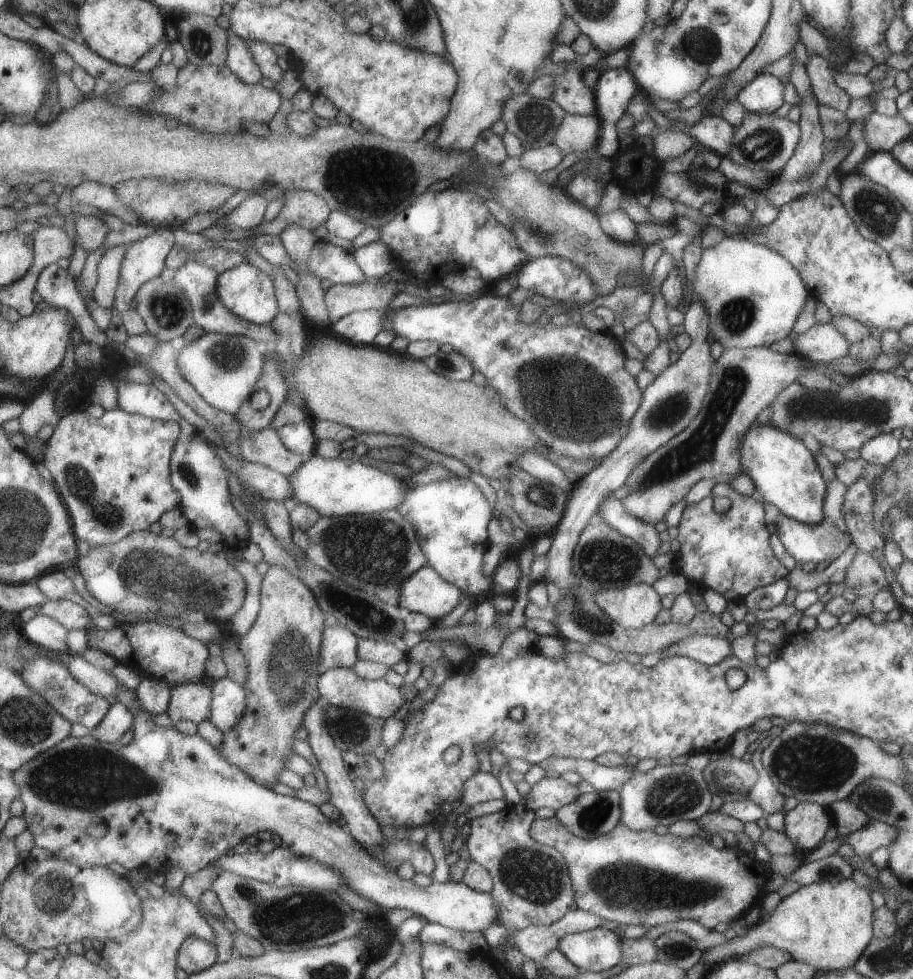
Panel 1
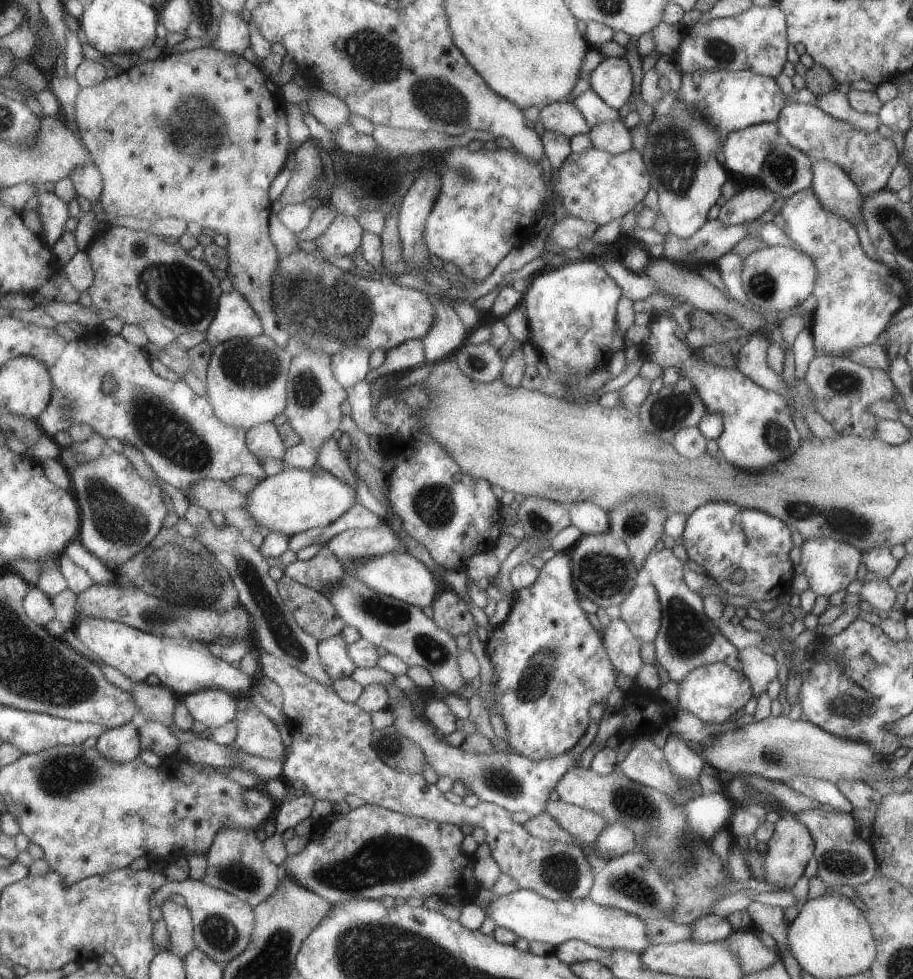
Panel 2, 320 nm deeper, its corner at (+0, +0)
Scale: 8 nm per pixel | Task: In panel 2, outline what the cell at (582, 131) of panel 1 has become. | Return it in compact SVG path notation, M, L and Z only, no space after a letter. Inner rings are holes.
M622 119L605 121L590 127L588 137L593 148L604 150L612 155L632 148L631 133Z

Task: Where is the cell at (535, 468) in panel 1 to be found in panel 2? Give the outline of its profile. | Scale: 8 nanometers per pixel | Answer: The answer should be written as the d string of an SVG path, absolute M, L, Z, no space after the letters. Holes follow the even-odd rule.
M581 501L564 504L570 524L578 528L583 535L607 533L609 528L608 514L591 502Z

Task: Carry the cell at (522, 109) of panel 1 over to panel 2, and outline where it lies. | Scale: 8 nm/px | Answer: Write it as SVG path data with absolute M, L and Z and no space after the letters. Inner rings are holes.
M573 102L551 103L540 108L539 118L543 129L558 132L570 139L588 134L590 126Z

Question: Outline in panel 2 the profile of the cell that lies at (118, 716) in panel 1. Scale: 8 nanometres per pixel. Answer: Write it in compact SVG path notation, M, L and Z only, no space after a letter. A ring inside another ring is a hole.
M137 722L107 729L97 740L97 750L110 761L128 763L142 753Z

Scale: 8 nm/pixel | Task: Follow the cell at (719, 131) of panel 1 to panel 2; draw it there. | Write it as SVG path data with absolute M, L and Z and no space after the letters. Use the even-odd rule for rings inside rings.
M772 121L730 132L720 148L724 154L722 165L729 173L757 178L765 157L780 141Z

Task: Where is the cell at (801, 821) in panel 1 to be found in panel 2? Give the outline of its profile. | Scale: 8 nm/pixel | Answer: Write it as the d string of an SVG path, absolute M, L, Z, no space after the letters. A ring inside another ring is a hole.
M778 818L774 822L774 831L766 842L766 853L760 854L763 859L762 878L769 884L784 886L783 891L790 892L791 887L801 878L807 860L814 854L815 842L811 838L807 827L797 819Z

